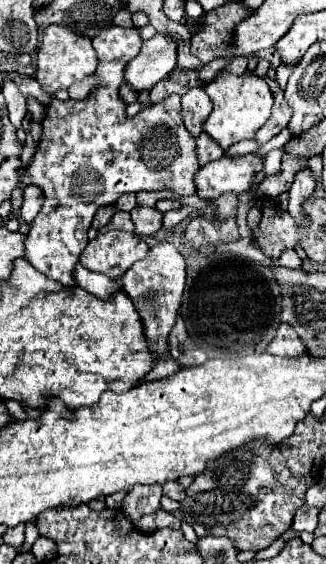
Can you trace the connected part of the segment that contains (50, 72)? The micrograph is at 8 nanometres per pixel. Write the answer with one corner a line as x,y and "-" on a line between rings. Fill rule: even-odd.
49,25
43,31
41,47
37,51
37,73
35,79
47,93
55,93
59,89
67,89
71,83
89,77
97,67
97,55
91,47
91,39
79,35
63,25

